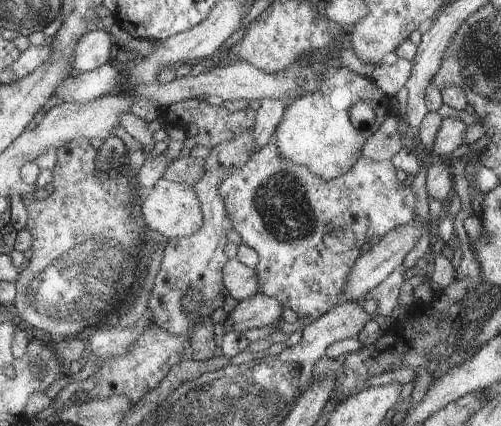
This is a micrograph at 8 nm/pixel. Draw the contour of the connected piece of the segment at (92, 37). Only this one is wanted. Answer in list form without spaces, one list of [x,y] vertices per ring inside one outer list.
[[[102,27],[85,33],[75,49],[74,69],[79,70],[79,73],[92,71],[110,62],[109,56],[113,45],[117,44],[116,41],[115,37]]]

